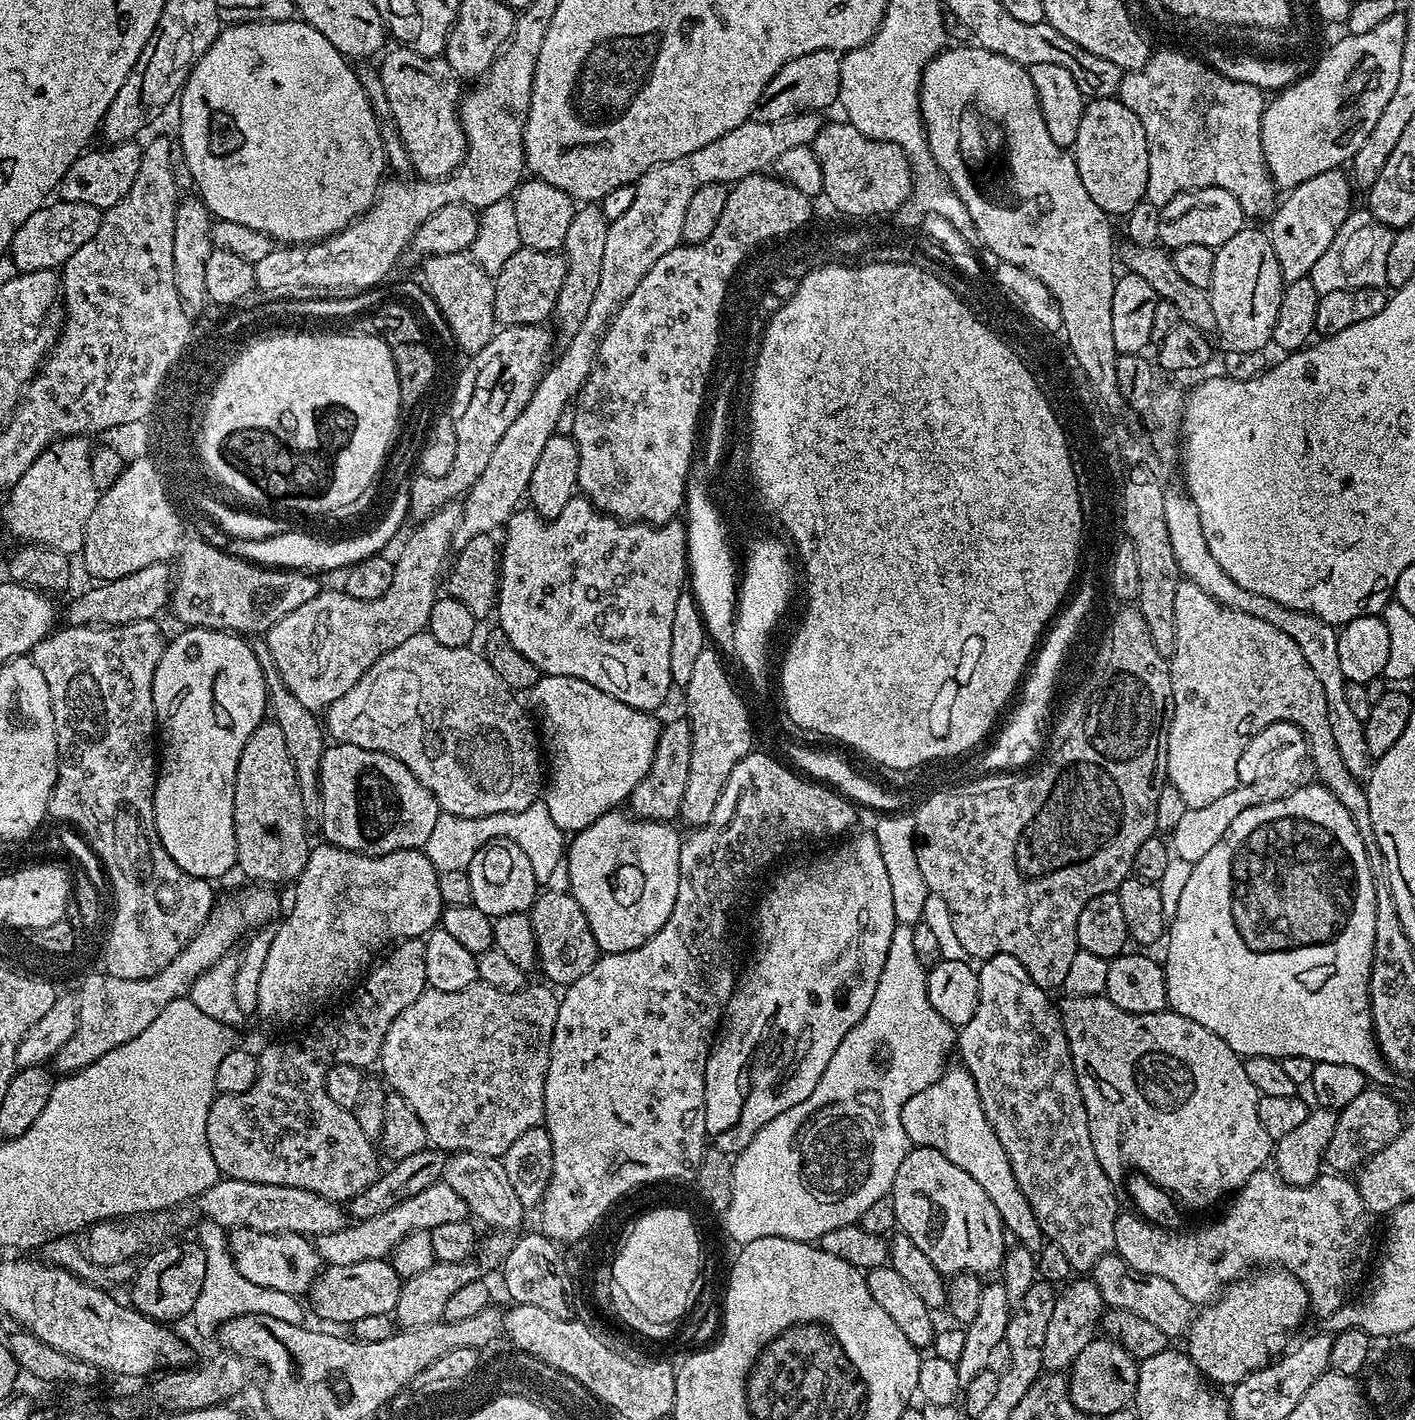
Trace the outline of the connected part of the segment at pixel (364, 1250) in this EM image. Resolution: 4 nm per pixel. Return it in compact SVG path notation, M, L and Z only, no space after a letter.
M443 1182L434 1186L426 1186L422 1194L414 1194L414 1198L406 1198L406 1202L398 1202L391 1210L383 1214L374 1214L374 1218L355 1221L351 1226L345 1226L333 1233L315 1237L316 1252L321 1261L328 1266L354 1266L354 1262L367 1260L383 1260L391 1257L392 1252L410 1234L415 1232L433 1232L438 1226L450 1222L468 1220L470 1213L466 1202L455 1190Z

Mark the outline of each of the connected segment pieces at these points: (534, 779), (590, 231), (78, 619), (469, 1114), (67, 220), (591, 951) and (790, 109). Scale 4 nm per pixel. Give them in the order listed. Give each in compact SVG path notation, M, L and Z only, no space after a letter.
M421 634L414 638L406 638L406 642L402 642L402 646L394 646L394 650L390 650L386 654L382 654L377 660L368 667L366 674L362 674L362 678L358 678L358 682L354 682L354 686L350 686L350 690L346 690L346 694L342 694L342 698L338 698L338 702L331 704L326 710L328 716L328 724L326 722L326 732L333 741L341 744L353 744L362 750L370 750L371 752L385 752L387 756L393 756L395 760L402 761L410 771L418 778L418 782L425 784L427 788L435 789L436 784L440 784L438 792L441 797L448 796L455 790L458 795L465 796L468 800L444 800L442 804L443 811L450 816L489 816L490 814L498 814L499 812L521 812L526 810L526 806L530 806L542 792L542 784L540 788L540 779L545 779L546 772L540 769L540 756L542 760L542 744L536 741L536 732L538 736L538 728L532 725L530 717L524 713L524 708L515 700L513 689L501 682L498 674L488 664L487 659L479 651L472 652L471 647L467 648L447 648L442 646L442 642L438 642L434 637Z
M584 202L577 207L574 218L570 221L570 230L566 230L566 242L562 249L562 255L568 261L566 282L562 282L554 313L554 321L560 327L561 337L578 334L582 318L586 318L590 311L590 302L594 302L594 294L598 291L598 277L602 274L602 254L606 254L609 223L599 203Z
M171 563L151 564L134 574L117 580L100 582L97 588L88 588L68 608L67 623L74 628L103 626L113 628L115 624L129 624L139 620L156 620L159 612L169 607L174 587L174 568Z
M477 982L466 986L466 990L457 992L447 992L446 990L434 990L425 987L422 995L414 998L394 1022L390 1022L390 1030L386 1030L384 1041L380 1047L380 1059L378 1068L384 1071L383 1079L391 1091L398 1093L418 1114L422 1126L428 1135L428 1143L431 1147L439 1148L445 1154L455 1154L457 1152L473 1152L474 1154L486 1154L487 1156L503 1157L510 1146L514 1146L514 1141L526 1130L541 1127L544 1118L544 1087L546 1086L546 1070L550 1062L550 1042L554 1038L554 1022L558 1018L558 996L552 993L551 987L532 988L525 986L517 992L507 992L497 990L494 986L483 982Z
M62 199L49 202L30 214L30 218L26 218L22 226L18 226L10 245L10 259L14 262L17 273L59 269L68 261L70 254L86 246L86 242L90 242L90 238L98 234L101 215L101 209L94 206Z
M541 891L530 909L531 916L532 936L536 939L536 956L540 959L540 968L546 979L553 980L548 982L559 986L570 985L596 965L596 939L590 930L590 922L586 922L582 906L578 906L571 894L567 891Z
M814 50L786 62L786 66L782 66L782 70L778 70L778 74L770 78L766 90L762 90L754 106L751 119L774 122L787 116L795 116L798 112L825 110L831 104L835 105L839 98L840 56L830 50Z

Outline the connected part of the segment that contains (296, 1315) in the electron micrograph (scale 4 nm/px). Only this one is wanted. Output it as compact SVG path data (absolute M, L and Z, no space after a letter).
M209 1258L206 1262L206 1282L204 1292L198 1294L198 1302L194 1302L190 1313L191 1319L196 1319L196 1328L202 1335L215 1333L230 1318L262 1314L270 1318L278 1318L282 1322L299 1324L305 1318L300 1309L301 1301L290 1294L282 1294L278 1290L270 1290L266 1286L258 1286L250 1282L250 1278L242 1278L230 1258L216 1260Z

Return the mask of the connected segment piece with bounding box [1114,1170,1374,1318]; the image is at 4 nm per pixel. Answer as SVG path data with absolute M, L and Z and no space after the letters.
M1268 1170L1250 1174L1250 1178L1246 1178L1244 1185L1231 1197L1233 1200L1228 1213L1217 1224L1209 1228L1196 1228L1185 1236L1180 1230L1153 1228L1148 1221L1135 1214L1117 1215L1114 1222L1115 1255L1130 1262L1134 1270L1142 1270L1142 1274L1158 1274L1158 1278L1166 1278L1166 1282L1171 1282L1192 1306L1203 1306L1215 1300L1225 1286L1245 1275L1247 1264L1264 1266L1269 1263L1268 1259L1272 1259L1275 1265L1302 1282L1310 1297L1311 1311L1317 1312L1320 1318L1328 1317L1346 1303L1343 1296L1365 1279L1374 1256L1373 1213L1368 1211L1360 1191L1347 1175L1328 1175L1332 1176L1317 1176L1312 1184L1286 1184L1274 1178Z

